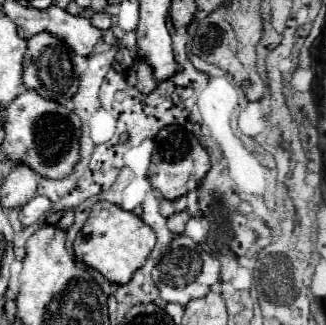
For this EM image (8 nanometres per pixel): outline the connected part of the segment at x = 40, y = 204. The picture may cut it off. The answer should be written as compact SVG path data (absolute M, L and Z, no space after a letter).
M35 196L19 210L19 220L23 226L31 226L37 224L49 210L51 210L51 202L45 196Z

